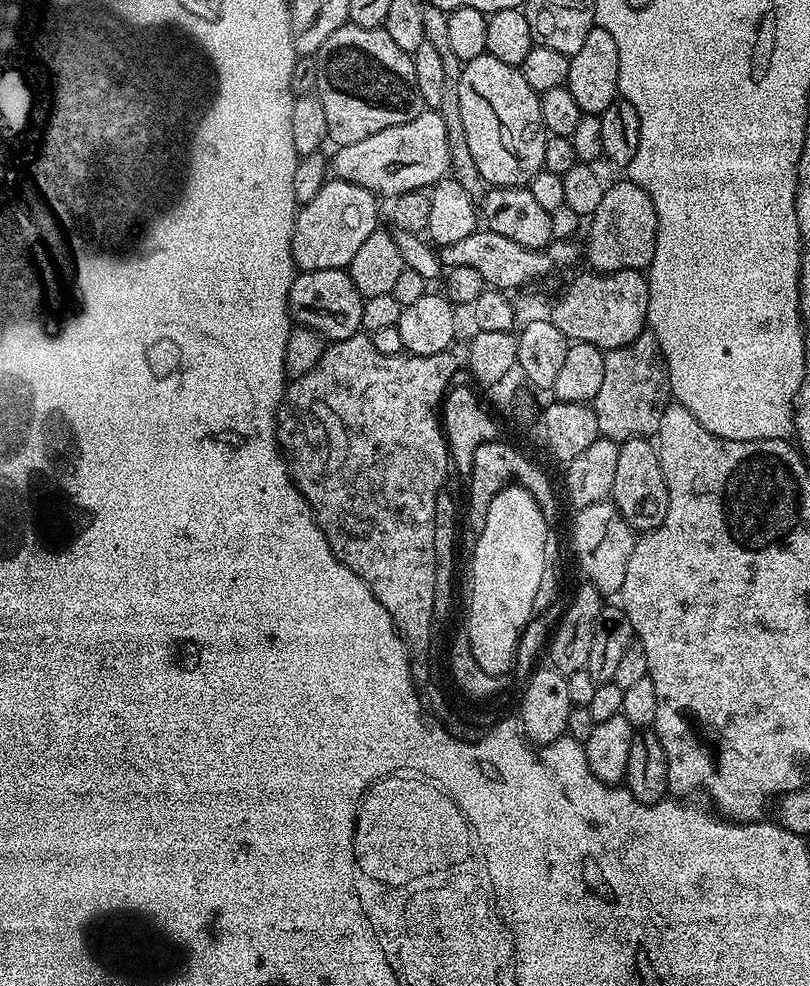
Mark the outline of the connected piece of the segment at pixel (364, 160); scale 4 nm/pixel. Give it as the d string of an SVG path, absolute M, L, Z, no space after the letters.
M436 110L422 111L410 122L378 130L361 142L341 145L335 151L330 158L331 173L339 180L370 189L382 198L427 189L443 179L451 167L449 135L446 134L445 120Z

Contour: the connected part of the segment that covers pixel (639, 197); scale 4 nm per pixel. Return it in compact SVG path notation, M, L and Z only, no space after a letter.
M627 178L613 185L607 185L598 205L590 217L586 260L593 273L634 270L639 272L652 265L654 246L658 234L658 214L654 202L641 187Z

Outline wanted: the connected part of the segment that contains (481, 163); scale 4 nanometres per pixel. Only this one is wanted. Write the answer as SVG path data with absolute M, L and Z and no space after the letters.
M487 54L467 61L460 70L458 106L462 110L466 146L470 146L470 155L478 165L478 174L484 179L485 185L494 188L523 188L532 181L534 174L542 171L549 134L542 122L539 95L528 85L517 65L498 62L498 58Z

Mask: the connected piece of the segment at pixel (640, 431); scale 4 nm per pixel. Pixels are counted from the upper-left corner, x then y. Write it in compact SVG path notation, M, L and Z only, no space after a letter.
M646 330L626 346L607 349L604 365L606 370L602 374L602 387L594 401L601 437L623 442L635 436L648 438L659 433L662 414L672 400L672 387L668 363L664 361L655 334Z

